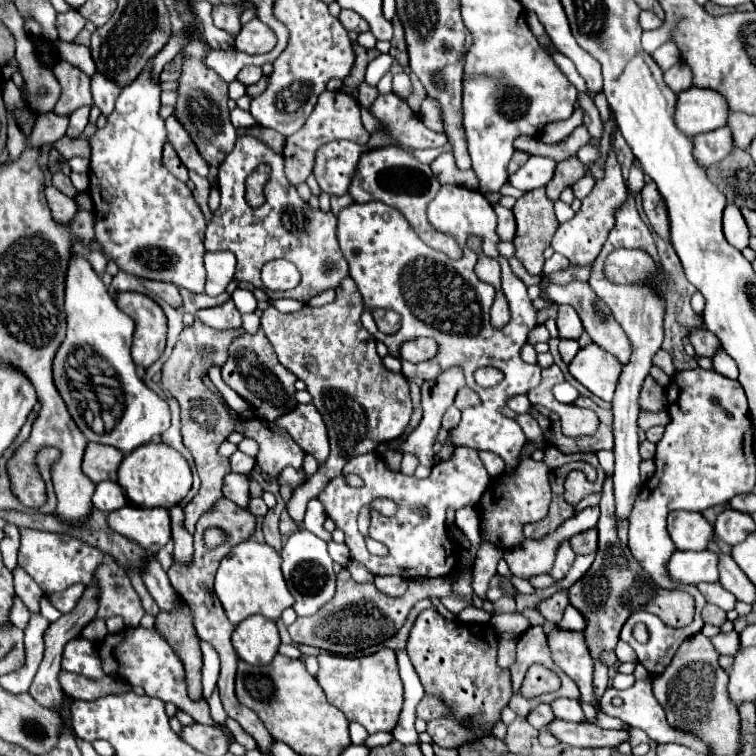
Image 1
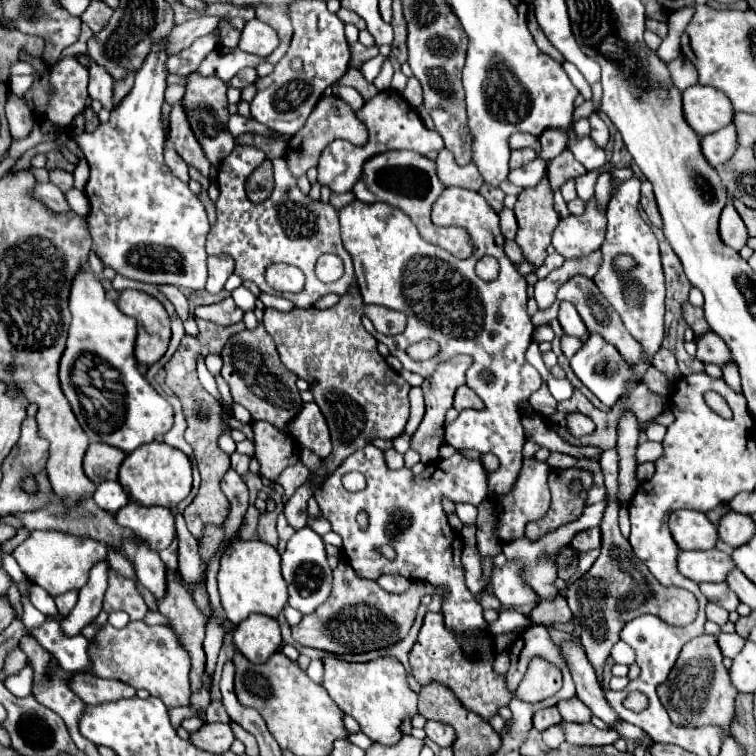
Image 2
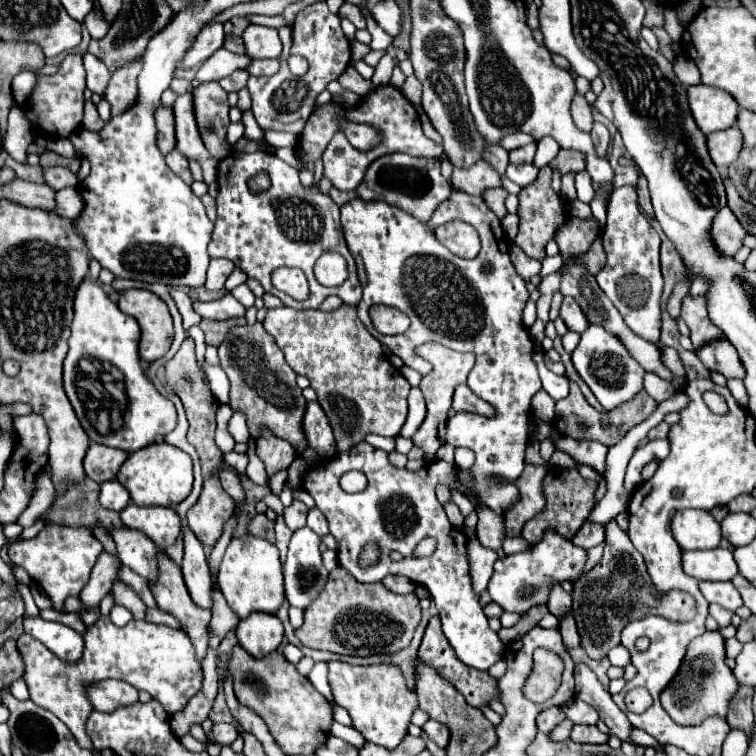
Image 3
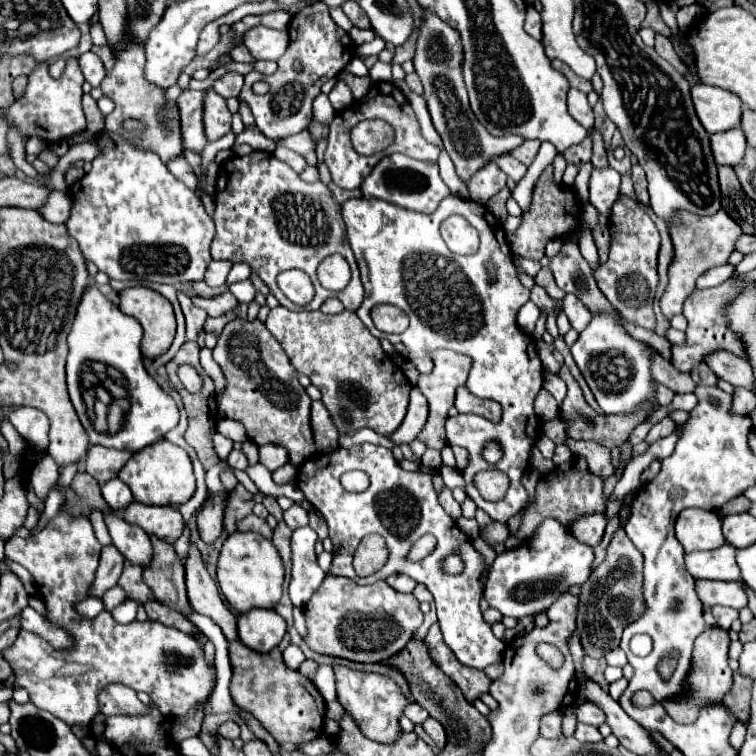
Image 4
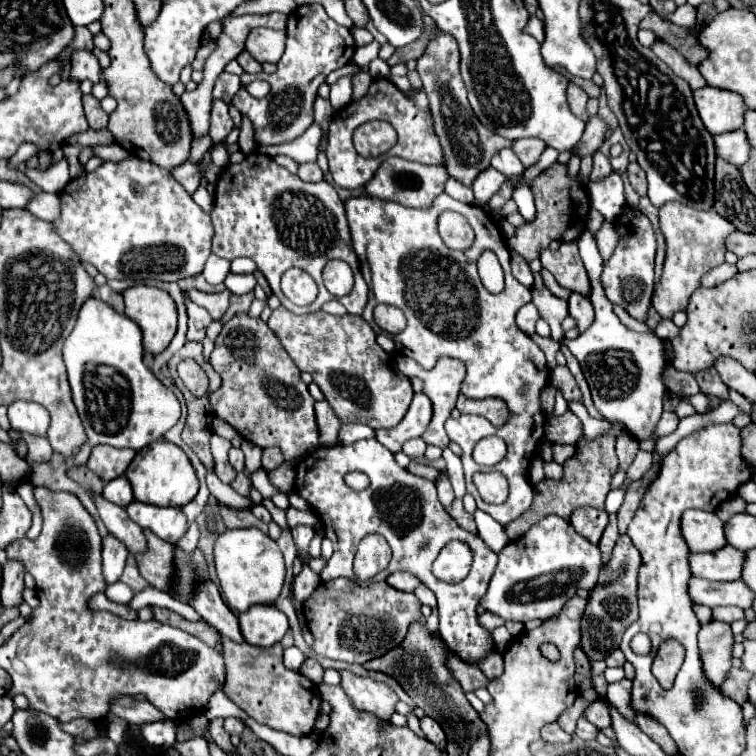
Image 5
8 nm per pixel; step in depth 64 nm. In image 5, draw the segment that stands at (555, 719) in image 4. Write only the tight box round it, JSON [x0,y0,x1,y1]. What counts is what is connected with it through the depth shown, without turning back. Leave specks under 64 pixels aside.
[542,722,572,742]

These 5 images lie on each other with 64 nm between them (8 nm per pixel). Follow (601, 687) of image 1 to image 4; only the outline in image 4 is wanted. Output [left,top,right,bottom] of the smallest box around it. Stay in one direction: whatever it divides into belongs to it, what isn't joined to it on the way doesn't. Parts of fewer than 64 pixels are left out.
[576,526,646,658]

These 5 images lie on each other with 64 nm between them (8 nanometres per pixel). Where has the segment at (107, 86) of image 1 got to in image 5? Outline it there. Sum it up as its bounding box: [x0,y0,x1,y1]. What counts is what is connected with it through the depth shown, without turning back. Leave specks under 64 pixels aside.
[70,50,102,84]

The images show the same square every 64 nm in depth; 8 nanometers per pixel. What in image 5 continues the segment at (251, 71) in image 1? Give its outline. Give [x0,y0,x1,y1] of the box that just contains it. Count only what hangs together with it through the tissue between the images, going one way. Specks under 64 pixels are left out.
[214,72,240,102]

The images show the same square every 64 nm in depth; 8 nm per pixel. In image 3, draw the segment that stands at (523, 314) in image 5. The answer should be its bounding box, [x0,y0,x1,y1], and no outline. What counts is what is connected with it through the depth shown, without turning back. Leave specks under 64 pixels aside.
[522,299,537,328]

